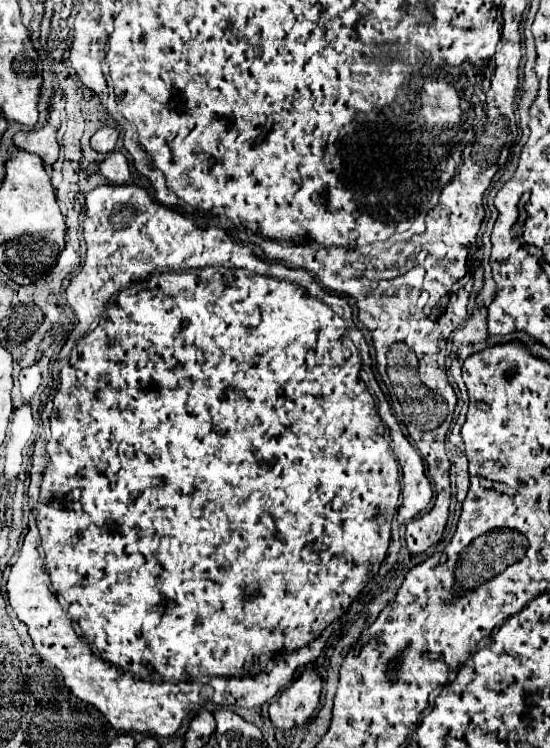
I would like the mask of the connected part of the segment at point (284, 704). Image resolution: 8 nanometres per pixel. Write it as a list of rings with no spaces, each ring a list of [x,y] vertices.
[[[304,671],[278,695],[278,701],[270,705],[270,721],[282,731],[304,725],[320,703],[320,691],[320,675],[314,671]]]

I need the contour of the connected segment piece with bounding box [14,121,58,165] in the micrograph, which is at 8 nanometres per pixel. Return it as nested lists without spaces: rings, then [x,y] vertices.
[[[48,121],[40,125],[38,129],[30,133],[16,133],[14,145],[20,149],[26,149],[30,153],[36,153],[42,157],[46,165],[52,165],[58,159],[58,141],[56,141],[56,129]]]

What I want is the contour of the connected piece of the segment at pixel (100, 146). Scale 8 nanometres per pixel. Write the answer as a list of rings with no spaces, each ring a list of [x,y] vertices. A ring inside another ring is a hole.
[[[102,127],[92,135],[90,145],[98,153],[112,153],[116,147],[116,141],[118,141],[118,131],[112,127]]]

